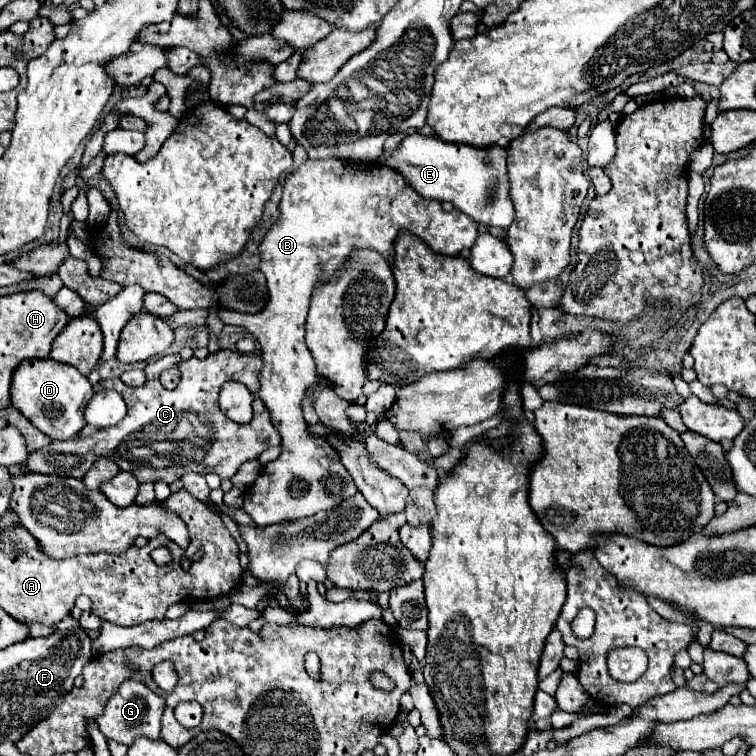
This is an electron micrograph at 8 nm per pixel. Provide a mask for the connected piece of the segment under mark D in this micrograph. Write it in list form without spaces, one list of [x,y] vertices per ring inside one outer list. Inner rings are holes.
[[[51,358],[21,362],[11,380],[11,404],[53,440],[69,440],[85,426],[83,410],[93,394],[93,386],[79,370]]]

